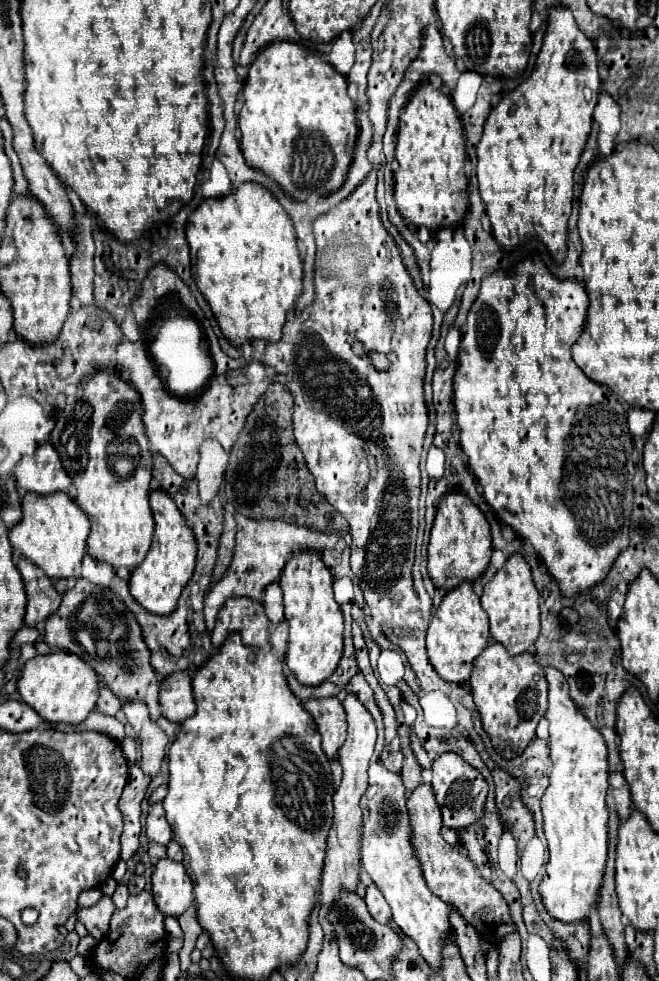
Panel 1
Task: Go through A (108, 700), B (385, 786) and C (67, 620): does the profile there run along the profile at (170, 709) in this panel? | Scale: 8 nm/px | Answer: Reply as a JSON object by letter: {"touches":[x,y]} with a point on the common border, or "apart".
{"A":"apart","B":"apart","C":{"touches":[158,701]}}

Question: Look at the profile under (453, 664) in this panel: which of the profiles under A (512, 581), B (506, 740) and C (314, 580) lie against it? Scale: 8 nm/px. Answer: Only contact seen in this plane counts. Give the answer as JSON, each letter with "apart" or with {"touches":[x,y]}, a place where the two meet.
{"A":{"touches":[486,614]},"B":{"touches":[474,659]},"C":"apart"}

